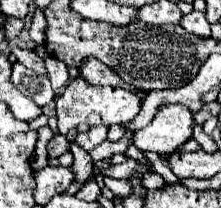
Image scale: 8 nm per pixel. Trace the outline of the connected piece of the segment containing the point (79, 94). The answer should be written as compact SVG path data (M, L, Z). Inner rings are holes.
M75 78L73 82L67 84L65 92L55 98L57 102L57 126L59 126L59 134L67 136L69 130L73 130L75 126L87 122L89 126L97 126L97 124L105 124L105 126L113 126L113 124L127 124L131 122L141 106L141 98L135 96L129 90L123 88L115 88L115 86L91 86L81 78Z

